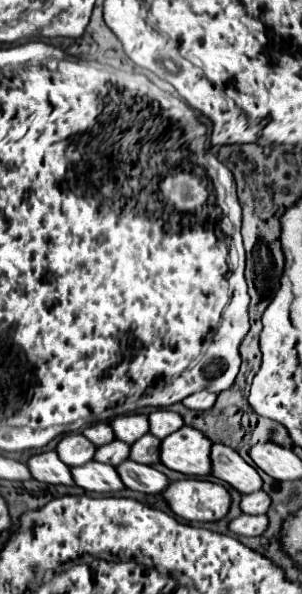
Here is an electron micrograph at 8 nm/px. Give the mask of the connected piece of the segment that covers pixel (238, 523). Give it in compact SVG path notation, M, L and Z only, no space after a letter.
M240 515L230 523L236 535L262 535L268 529L268 515Z

